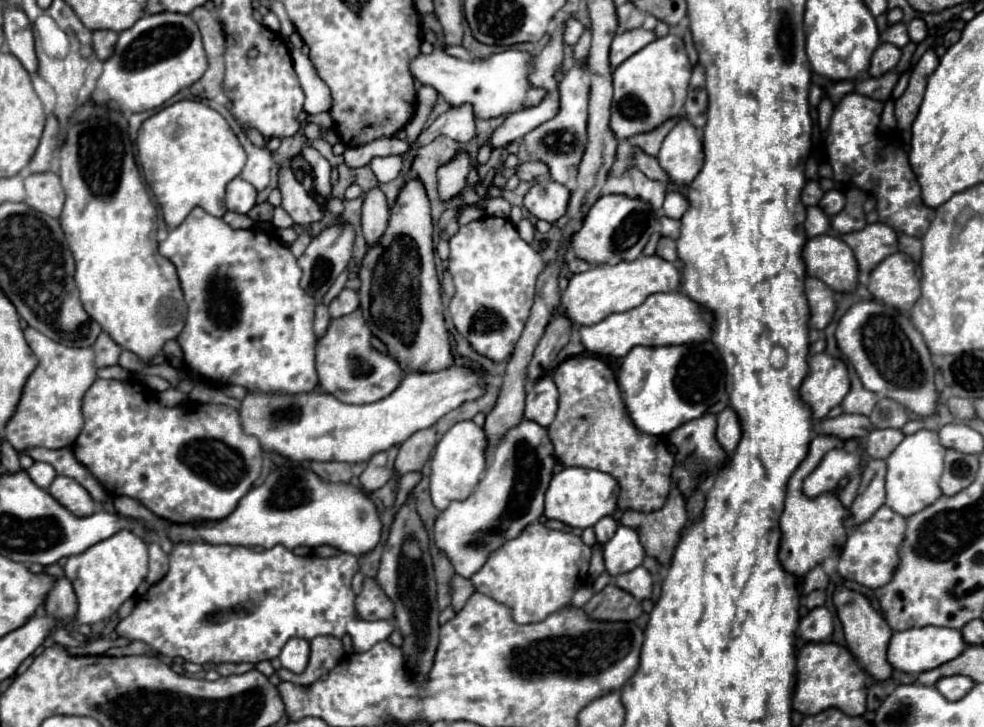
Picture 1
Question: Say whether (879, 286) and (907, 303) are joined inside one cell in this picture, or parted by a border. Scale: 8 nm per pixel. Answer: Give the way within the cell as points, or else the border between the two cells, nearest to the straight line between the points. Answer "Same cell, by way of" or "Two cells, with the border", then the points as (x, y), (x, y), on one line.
Same cell, by way of (894, 292)

